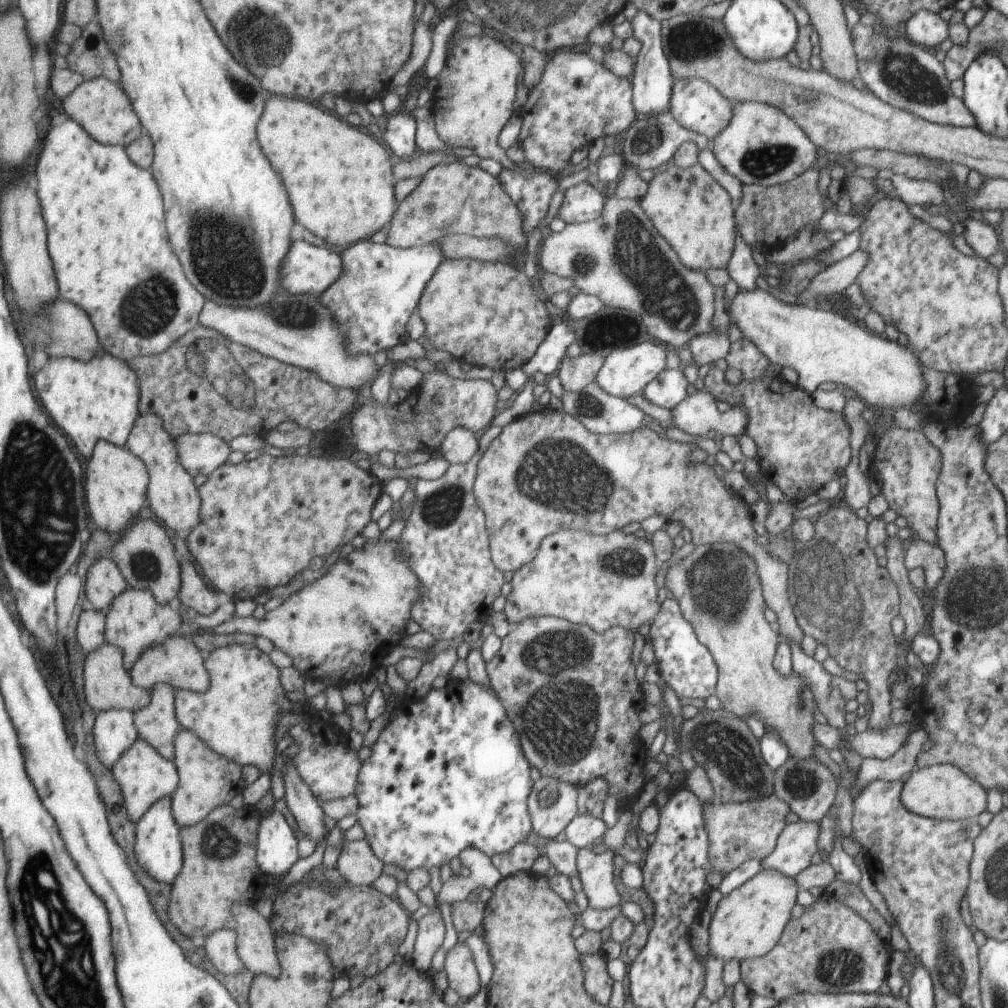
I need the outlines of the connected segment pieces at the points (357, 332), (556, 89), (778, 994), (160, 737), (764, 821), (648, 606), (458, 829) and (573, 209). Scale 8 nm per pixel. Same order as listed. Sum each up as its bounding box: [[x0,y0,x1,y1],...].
[[320,239,447,357],[517,49,635,175],[740,895,891,1002],[135,684,181,757],[703,794,792,876],[503,530,660,632],[355,674,532,874],[558,181,603,223]]

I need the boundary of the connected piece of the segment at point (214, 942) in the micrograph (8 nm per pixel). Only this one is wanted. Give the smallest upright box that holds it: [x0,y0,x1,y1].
[202,927,246,978]

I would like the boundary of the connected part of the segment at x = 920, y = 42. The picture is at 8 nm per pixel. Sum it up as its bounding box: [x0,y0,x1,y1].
[902,10,947,48]

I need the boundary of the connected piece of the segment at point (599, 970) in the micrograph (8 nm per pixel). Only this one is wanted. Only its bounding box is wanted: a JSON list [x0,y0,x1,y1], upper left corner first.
[583,953,611,1007]

